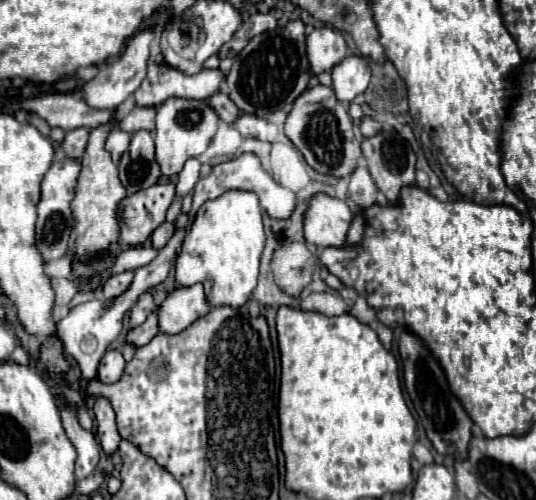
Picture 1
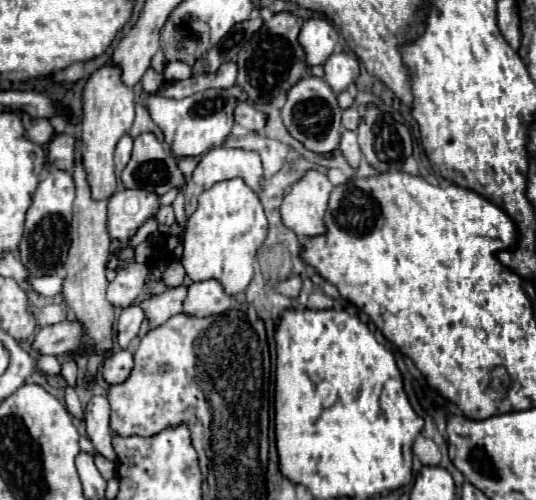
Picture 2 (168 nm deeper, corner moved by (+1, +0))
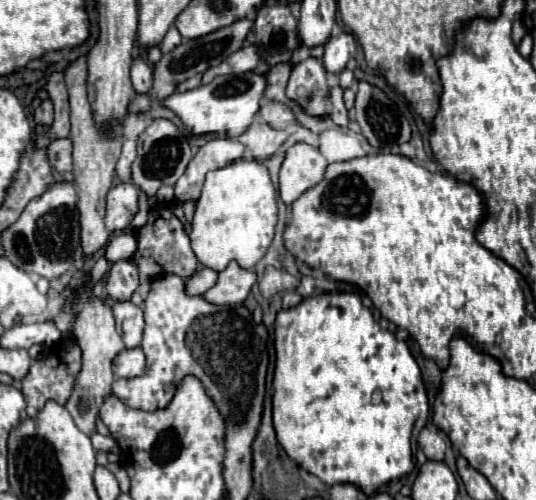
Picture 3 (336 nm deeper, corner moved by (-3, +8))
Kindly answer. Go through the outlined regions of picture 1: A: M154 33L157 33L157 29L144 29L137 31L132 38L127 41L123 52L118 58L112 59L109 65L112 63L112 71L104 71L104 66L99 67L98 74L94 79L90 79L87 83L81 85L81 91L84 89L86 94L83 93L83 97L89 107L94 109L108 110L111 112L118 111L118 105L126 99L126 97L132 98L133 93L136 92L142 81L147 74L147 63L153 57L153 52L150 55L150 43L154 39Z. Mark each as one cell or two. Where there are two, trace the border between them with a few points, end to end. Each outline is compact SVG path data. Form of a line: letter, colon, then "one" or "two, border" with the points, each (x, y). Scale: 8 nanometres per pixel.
A: one

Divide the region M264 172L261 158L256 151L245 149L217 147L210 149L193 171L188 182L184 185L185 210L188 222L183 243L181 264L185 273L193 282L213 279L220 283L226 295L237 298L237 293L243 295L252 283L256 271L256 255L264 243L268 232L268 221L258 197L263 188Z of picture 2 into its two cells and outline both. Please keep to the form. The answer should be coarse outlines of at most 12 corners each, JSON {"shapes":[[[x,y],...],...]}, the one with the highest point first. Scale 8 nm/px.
{"shapes":[[[221,146],[202,155],[184,185],[187,216],[215,183],[263,188],[259,153]],[[243,179],[215,183],[188,216],[193,282],[243,295],[268,232]]]}

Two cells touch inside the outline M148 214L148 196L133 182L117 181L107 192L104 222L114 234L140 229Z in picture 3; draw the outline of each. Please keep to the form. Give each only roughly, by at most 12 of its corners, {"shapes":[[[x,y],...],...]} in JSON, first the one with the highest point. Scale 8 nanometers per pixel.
{"shapes":[[[115,182],[106,195],[105,226],[129,231],[139,188]],[[139,191],[139,209],[129,231],[145,225],[149,214],[148,196]]]}

